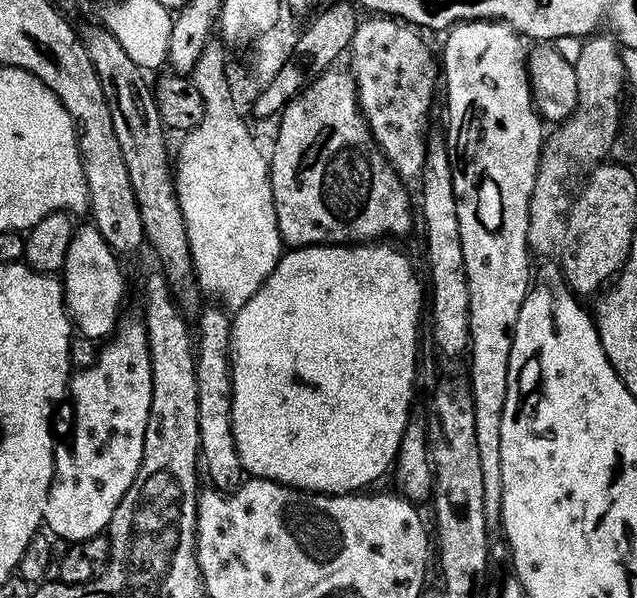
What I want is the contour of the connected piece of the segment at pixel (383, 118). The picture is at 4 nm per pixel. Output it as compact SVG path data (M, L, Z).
M396 18L380 19L384 20L376 20L368 28L369 34L376 39L376 56L366 57L364 64L358 65L356 72L354 71L355 79L359 81L360 106L372 137L376 140L376 145L383 152L384 159L396 169L396 175L405 182L419 181L424 175L424 163L430 151L427 136L428 116L424 112L432 108L432 95L436 92L438 76L437 73L436 76L432 73L432 68L428 65L432 56L428 53L428 48L424 45L423 38L420 37L423 35L419 31L405 26Z

